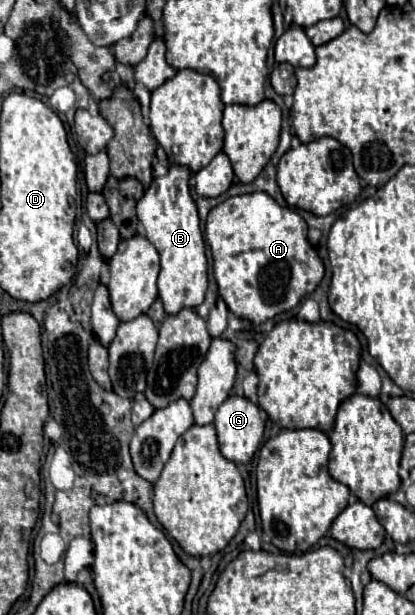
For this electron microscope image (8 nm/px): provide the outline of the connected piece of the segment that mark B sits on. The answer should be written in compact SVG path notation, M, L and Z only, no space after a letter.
M173 164L165 176L153 178L143 198L137 202L137 216L145 228L145 236L159 250L161 272L159 272L159 296L167 314L177 314L183 308L197 308L207 290L207 256L205 242L199 226L197 204L189 192L191 170L187 166Z

